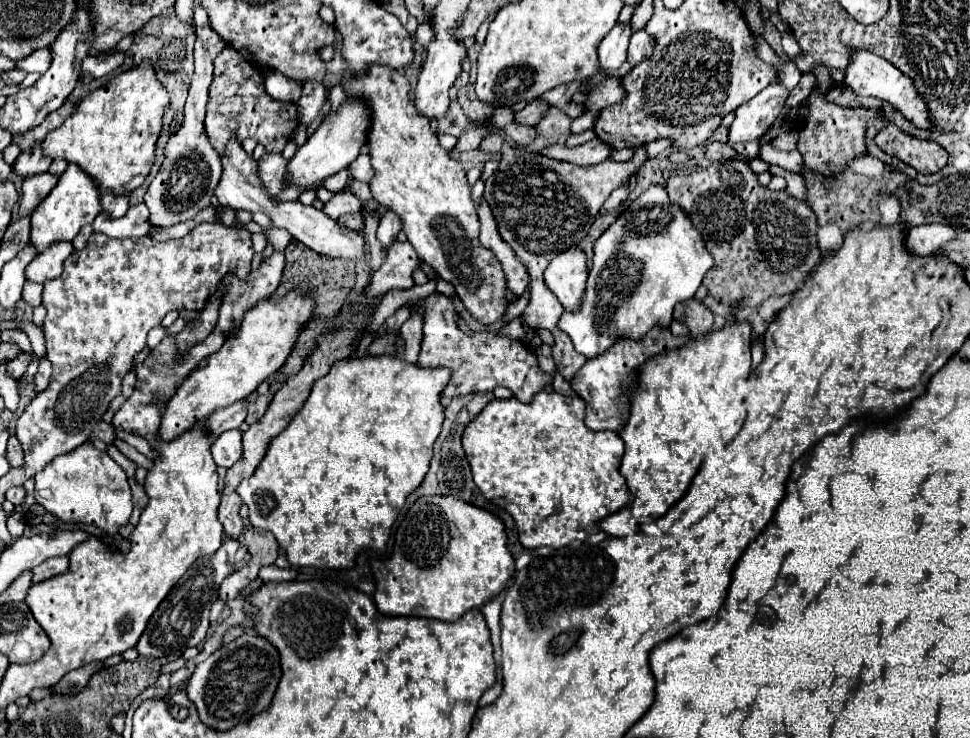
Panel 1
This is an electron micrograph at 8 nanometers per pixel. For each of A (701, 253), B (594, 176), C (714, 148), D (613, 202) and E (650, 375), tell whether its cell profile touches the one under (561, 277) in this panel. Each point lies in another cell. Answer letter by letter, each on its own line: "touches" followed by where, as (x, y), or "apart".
A: touches (583, 296)
B: touches (546, 284)
C: apart
D: apart
E: apart

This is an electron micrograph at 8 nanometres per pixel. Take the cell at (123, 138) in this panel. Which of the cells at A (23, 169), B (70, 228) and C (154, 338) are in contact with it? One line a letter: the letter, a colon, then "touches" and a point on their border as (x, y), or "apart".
A: touches (44, 152)
B: touches (89, 175)
C: apart

